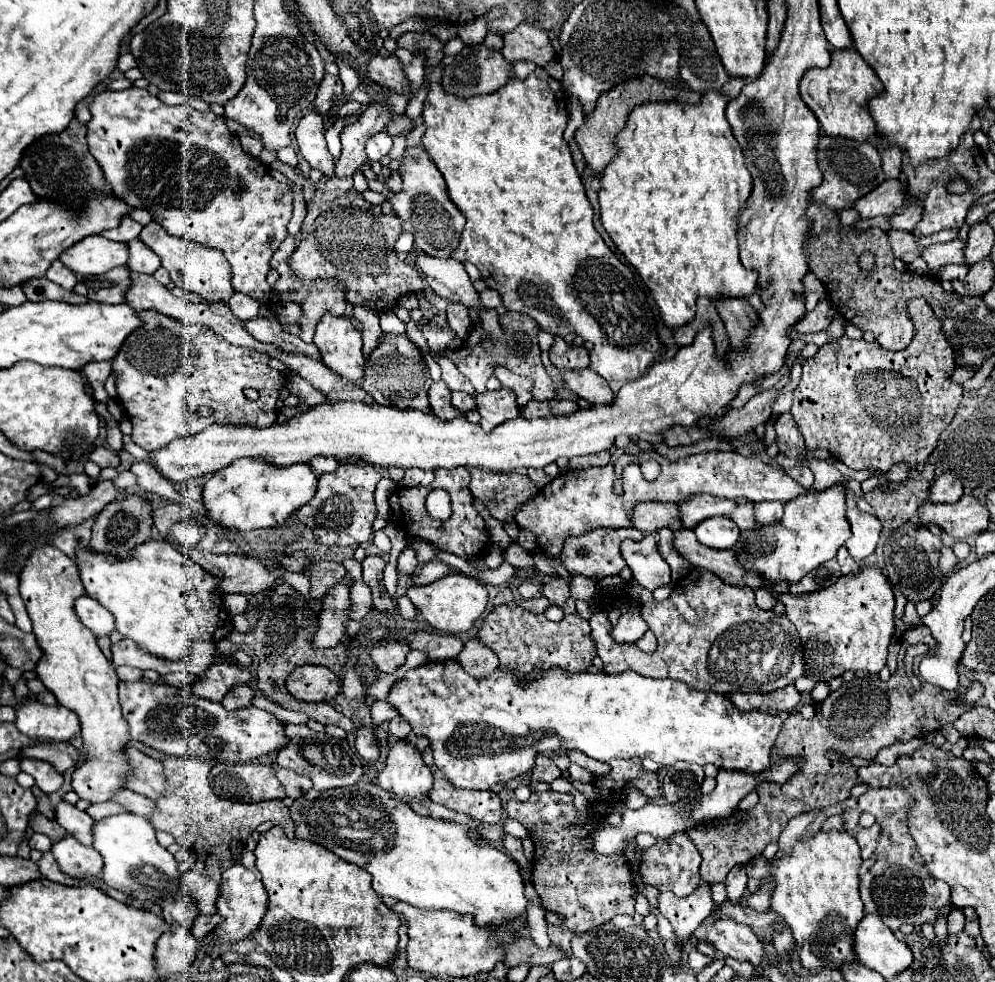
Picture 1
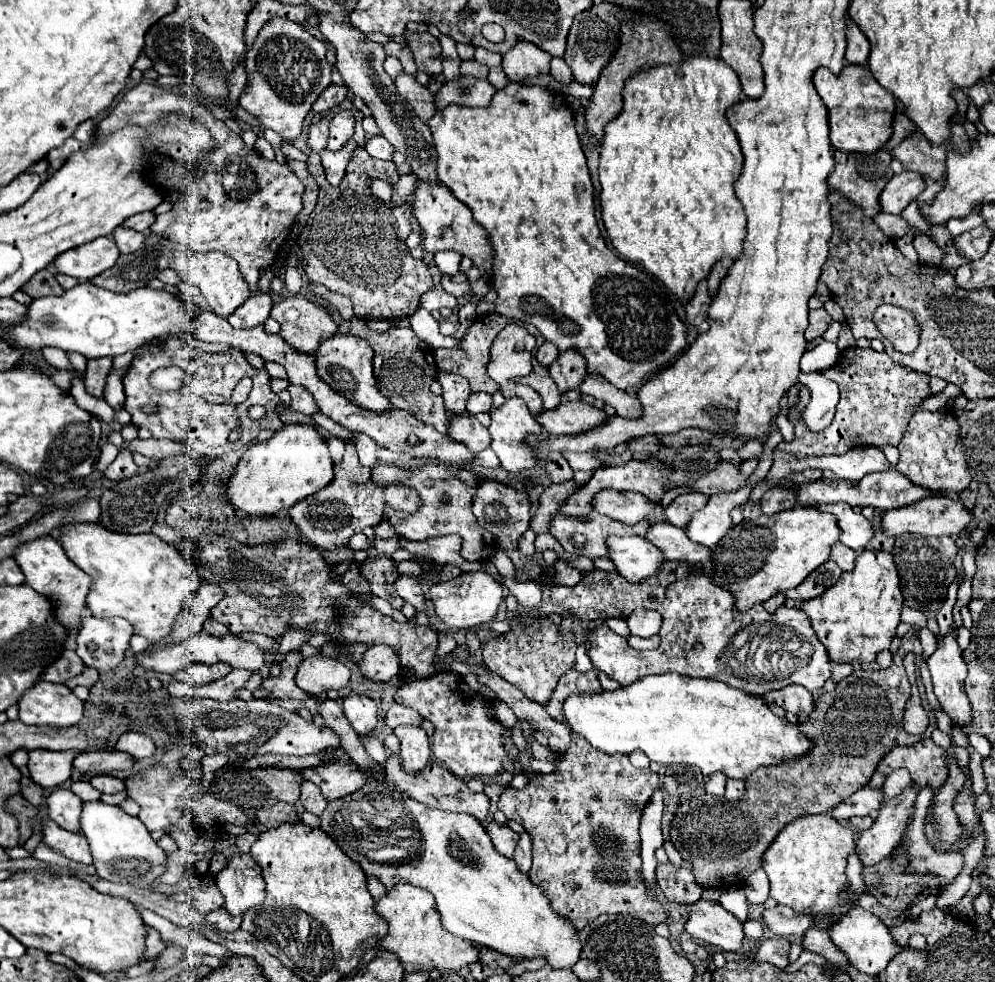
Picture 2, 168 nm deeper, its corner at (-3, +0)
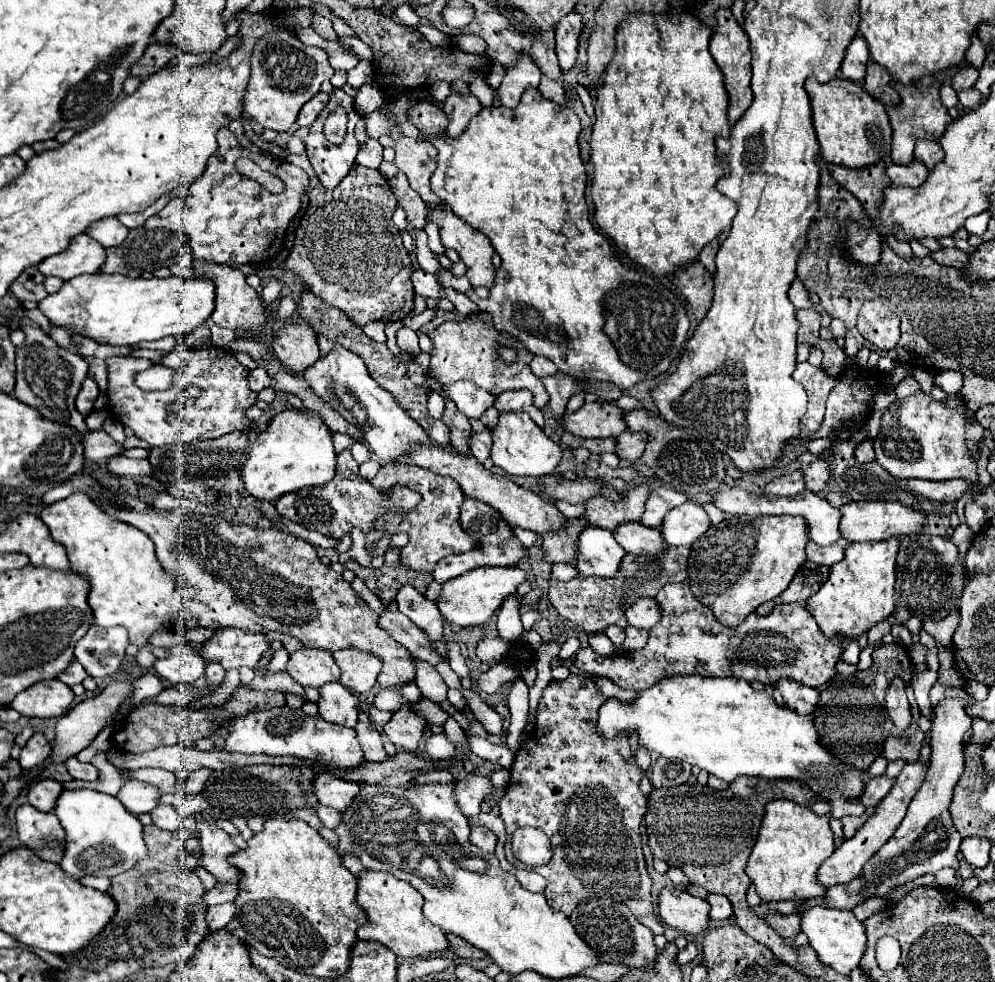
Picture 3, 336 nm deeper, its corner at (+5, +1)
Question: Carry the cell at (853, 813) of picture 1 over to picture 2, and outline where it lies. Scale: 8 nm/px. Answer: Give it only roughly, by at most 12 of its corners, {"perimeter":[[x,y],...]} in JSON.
{"perimeter":[[858,789],[832,811],[838,821],[882,807],[882,789]]}

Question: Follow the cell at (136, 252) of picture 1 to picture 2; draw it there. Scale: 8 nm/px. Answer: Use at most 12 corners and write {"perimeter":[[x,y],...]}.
{"perimeter":[[114,229],[120,253],[142,249],[144,235],[134,229]]}

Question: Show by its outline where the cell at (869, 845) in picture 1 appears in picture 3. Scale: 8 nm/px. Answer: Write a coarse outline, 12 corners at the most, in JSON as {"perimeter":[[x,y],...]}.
{"perimeter":[[906,764],[874,814],[820,866],[826,888],[850,882],[890,840],[924,782]]}

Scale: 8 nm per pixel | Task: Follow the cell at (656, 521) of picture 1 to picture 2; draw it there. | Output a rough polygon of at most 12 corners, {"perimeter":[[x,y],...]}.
{"perimeter":[[602,489],[598,513],[636,525],[654,511],[640,493]]}

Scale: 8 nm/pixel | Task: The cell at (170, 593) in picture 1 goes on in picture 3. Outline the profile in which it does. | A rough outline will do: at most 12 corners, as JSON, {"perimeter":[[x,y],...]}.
{"perimeter":[[86,494],[40,518],[90,584],[96,624],[144,646],[178,580]]}

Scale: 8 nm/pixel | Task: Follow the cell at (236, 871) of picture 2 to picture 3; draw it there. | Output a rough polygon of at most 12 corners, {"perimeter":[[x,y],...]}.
{"perimeter":[[198,820],[202,866],[216,882],[238,886],[230,836]]}

